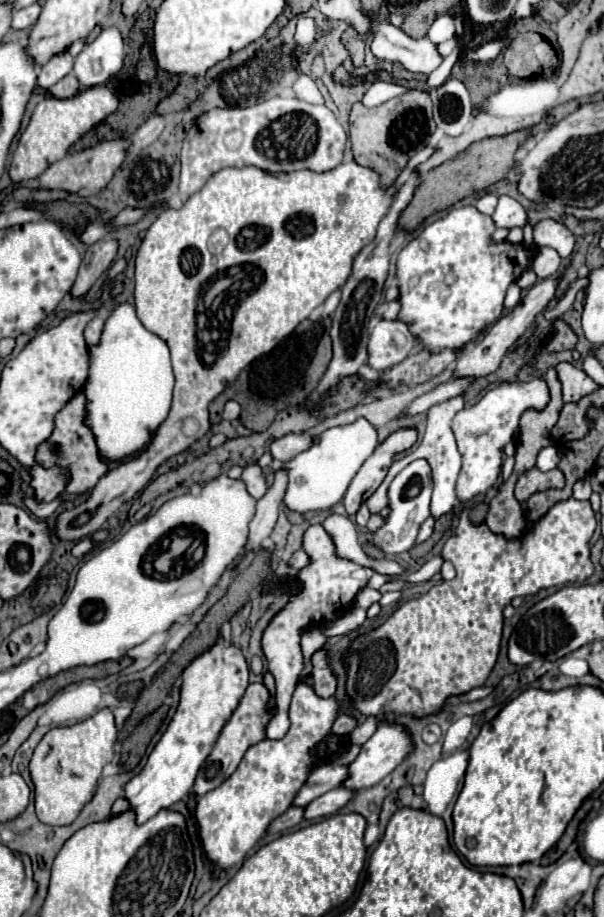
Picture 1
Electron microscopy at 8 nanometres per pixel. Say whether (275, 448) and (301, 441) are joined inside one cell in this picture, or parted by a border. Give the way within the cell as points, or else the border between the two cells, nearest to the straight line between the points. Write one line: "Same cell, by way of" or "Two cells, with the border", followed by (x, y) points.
Same cell, by way of (288, 447)

